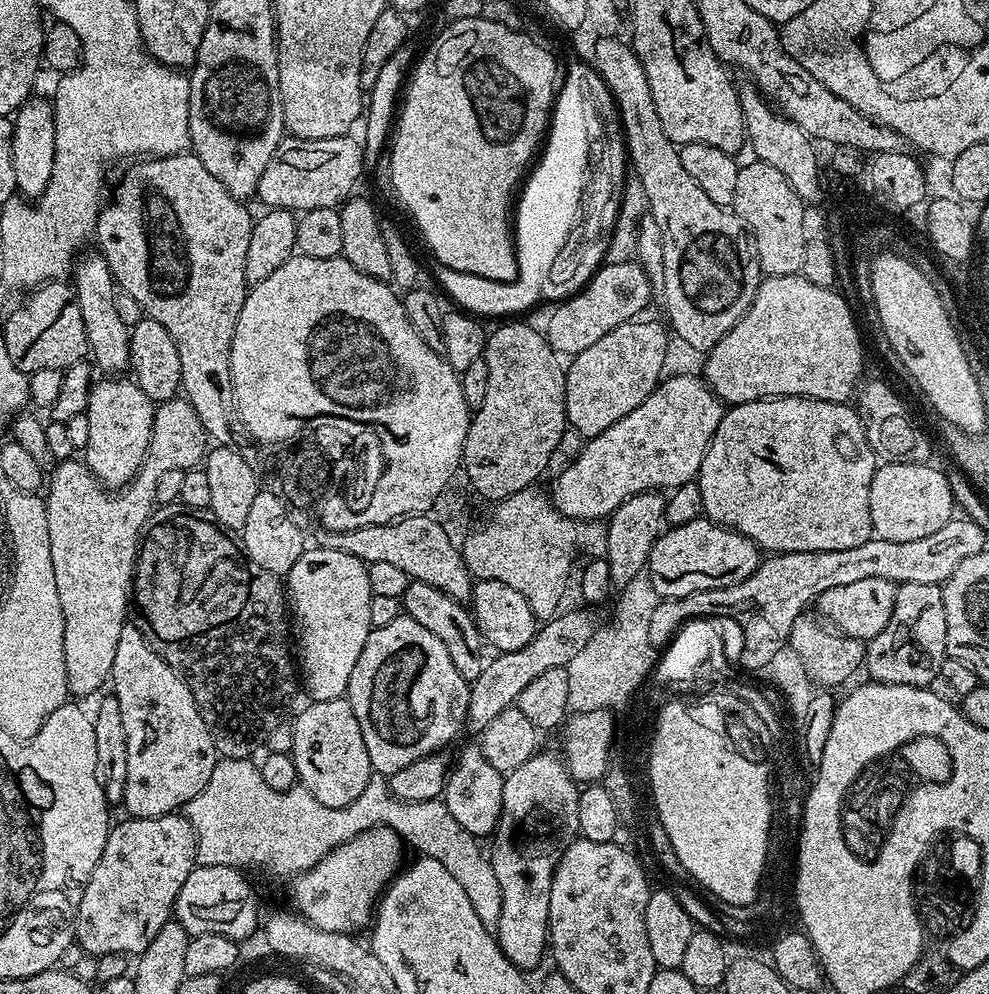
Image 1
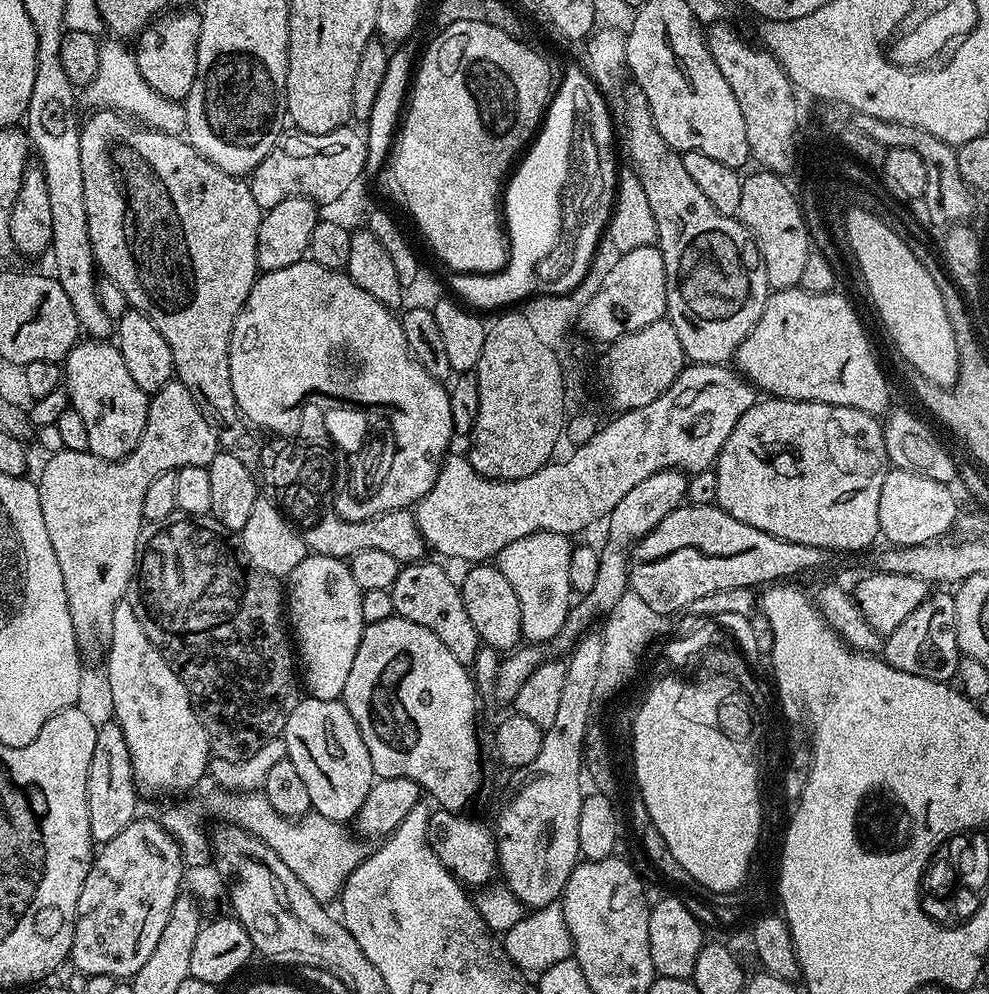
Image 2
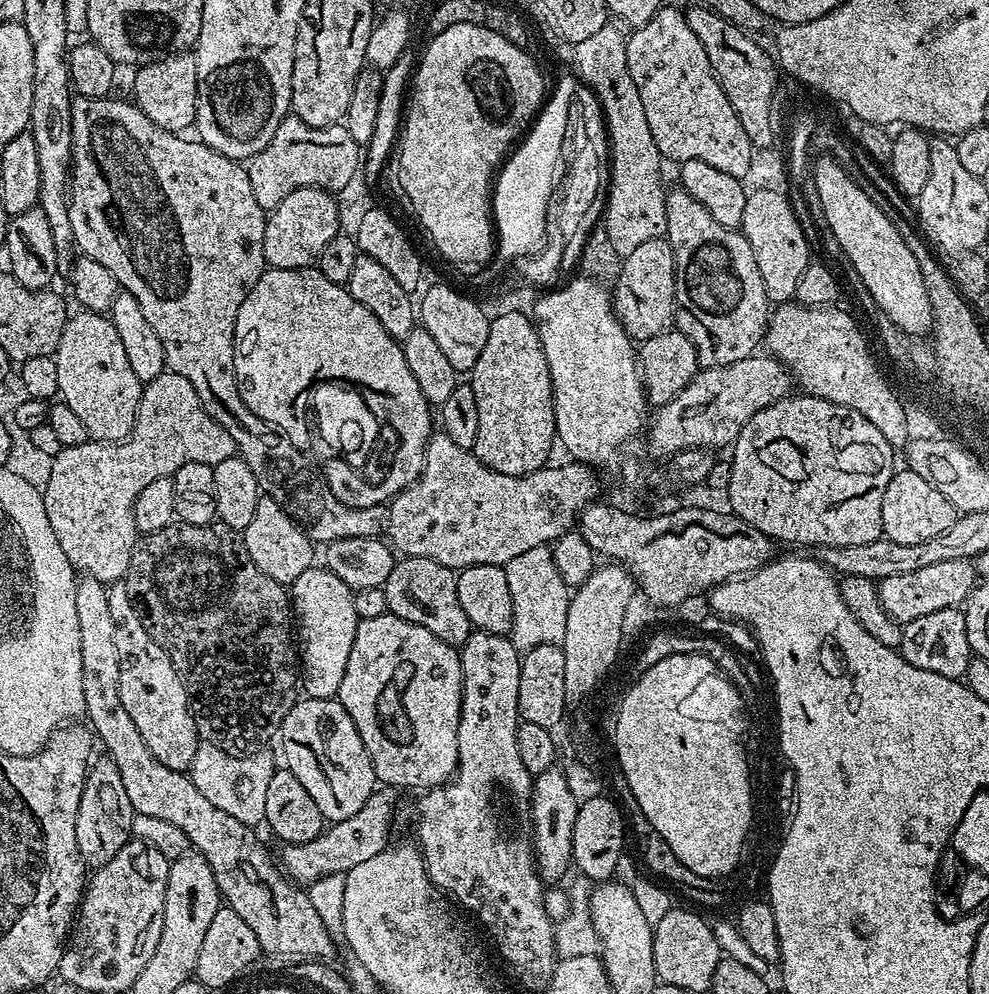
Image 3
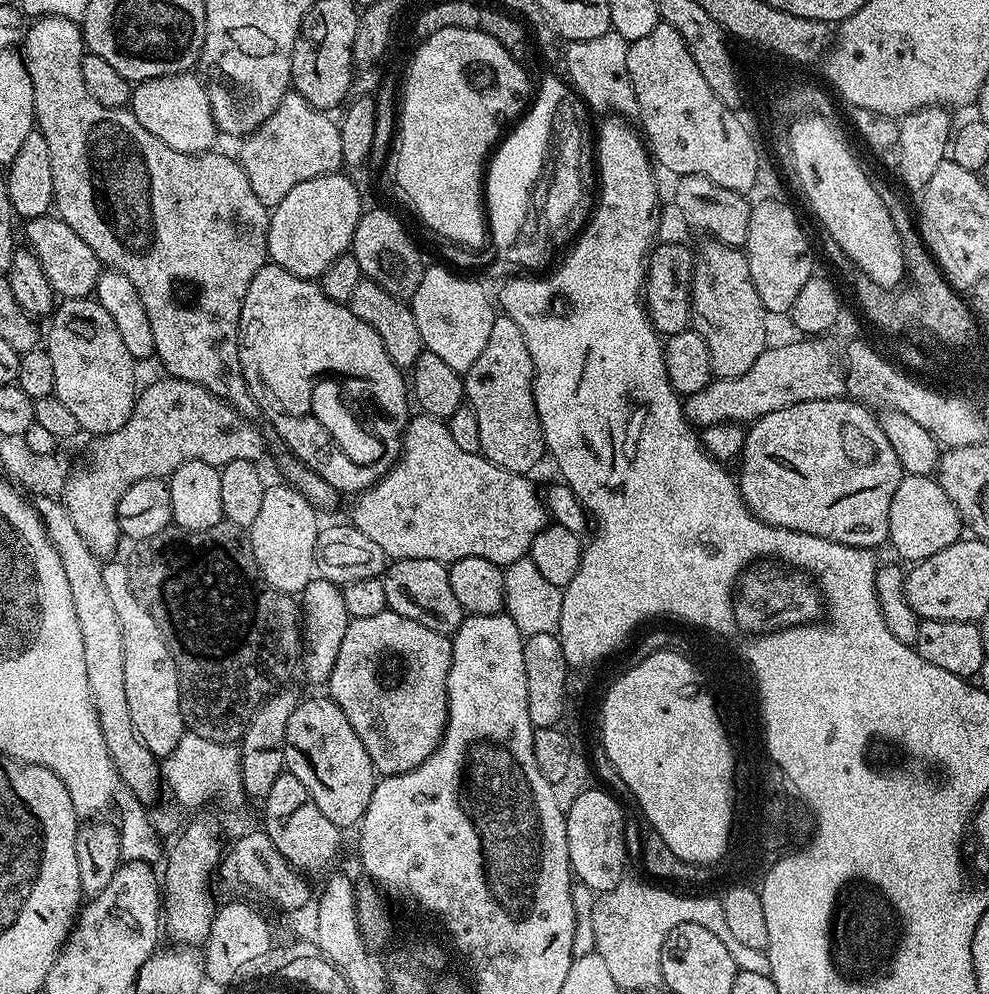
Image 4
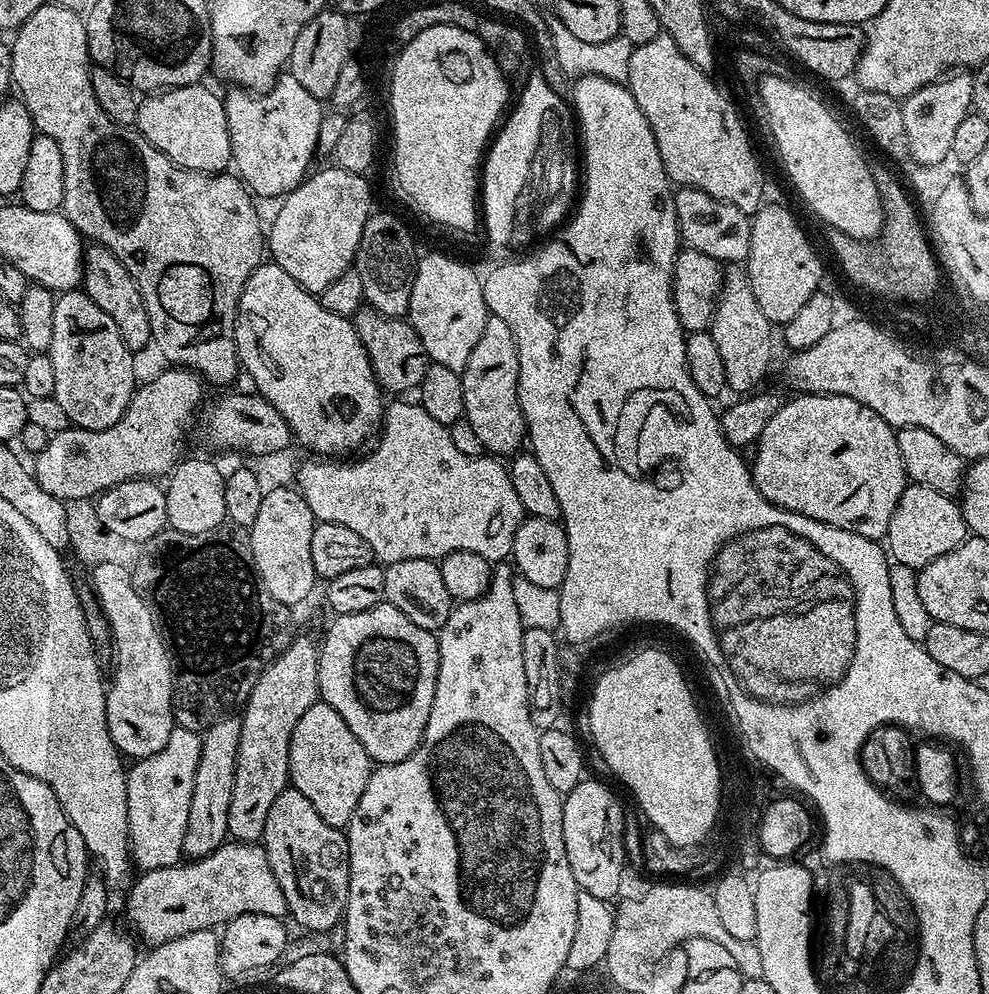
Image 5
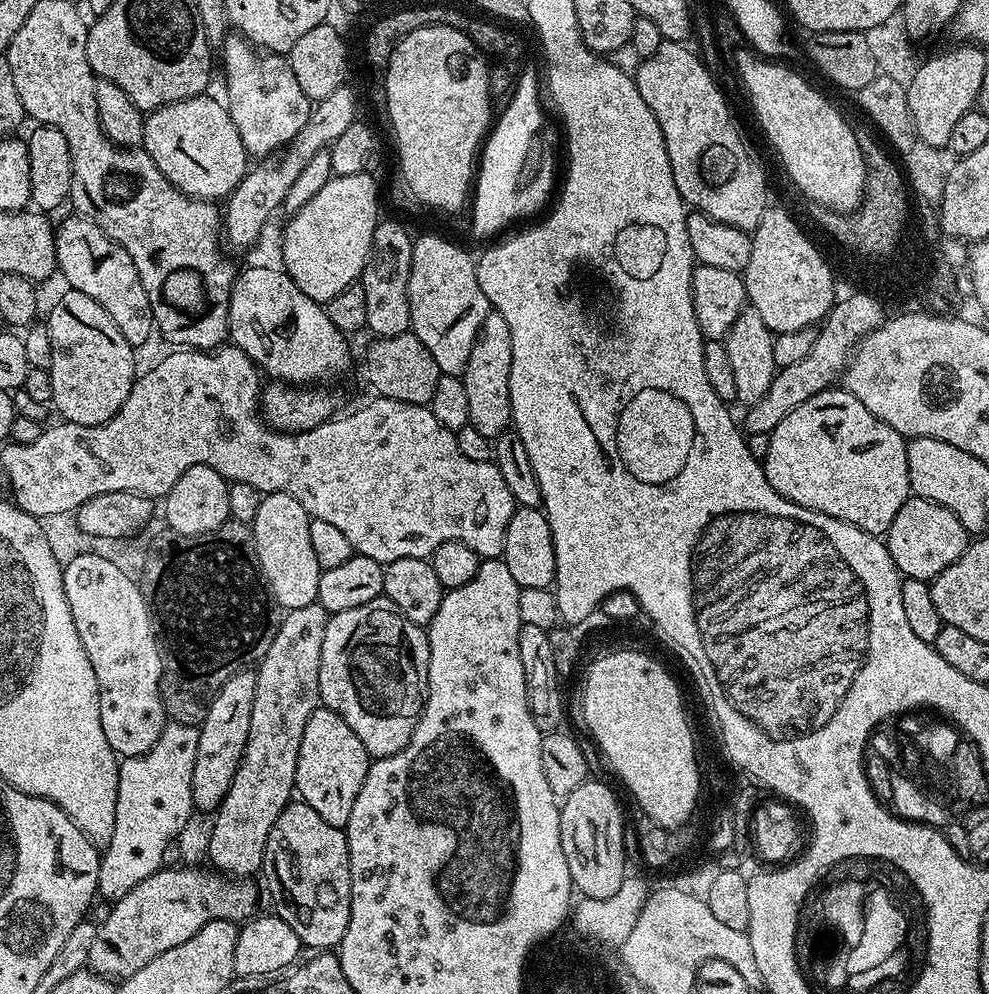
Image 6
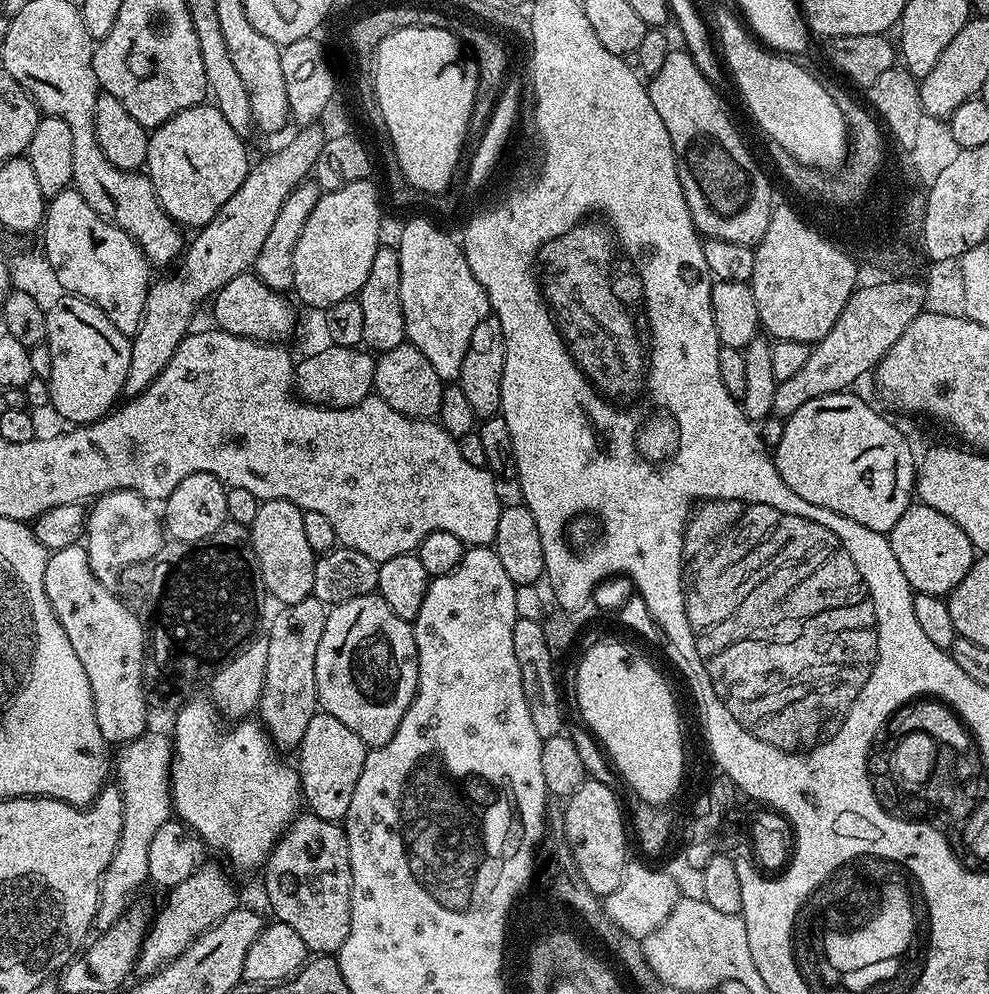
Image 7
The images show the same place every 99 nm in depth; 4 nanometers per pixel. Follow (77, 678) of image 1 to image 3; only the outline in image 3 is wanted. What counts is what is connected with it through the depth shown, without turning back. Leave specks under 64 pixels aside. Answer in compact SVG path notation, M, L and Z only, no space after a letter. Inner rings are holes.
M165 370L158 378L147 381L143 385L138 402L138 414L134 418L134 426L124 440L101 442L89 439L82 446L61 448L53 457L50 480L43 488L46 514L50 518L50 526L54 526L54 538L58 538L58 546L62 546L62 554L72 563L77 573L94 578L105 586L120 582L127 577L132 549L136 547L138 533L134 526L134 502L150 482L158 478L172 477L186 462L206 462L217 464L226 462L226 458L237 455L234 438L218 426L206 414L194 386L182 378L182 374L174 374Z

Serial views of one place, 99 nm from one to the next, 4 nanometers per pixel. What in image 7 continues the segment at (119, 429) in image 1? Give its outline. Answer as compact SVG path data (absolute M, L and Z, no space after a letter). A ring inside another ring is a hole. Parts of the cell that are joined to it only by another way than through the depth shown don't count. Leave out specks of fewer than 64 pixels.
M65 294L54 306L50 306L47 314L46 343L52 355L52 369L48 379L52 399L51 411L54 410L62 419L69 420L67 423L72 426L83 426L93 424L95 420L103 420L117 407L124 391L124 383L130 370L131 339L123 336L118 326L114 326L114 322L110 322L110 318L106 318L106 314L98 310L98 306L82 299L81 296Z

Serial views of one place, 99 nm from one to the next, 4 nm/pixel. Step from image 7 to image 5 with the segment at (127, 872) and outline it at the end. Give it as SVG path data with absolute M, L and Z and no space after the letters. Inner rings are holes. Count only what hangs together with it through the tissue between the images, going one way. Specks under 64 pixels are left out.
M177 725L158 754L135 761L127 771L129 851L133 863L143 871L168 868L183 857L194 774L201 757L201 739L199 733Z

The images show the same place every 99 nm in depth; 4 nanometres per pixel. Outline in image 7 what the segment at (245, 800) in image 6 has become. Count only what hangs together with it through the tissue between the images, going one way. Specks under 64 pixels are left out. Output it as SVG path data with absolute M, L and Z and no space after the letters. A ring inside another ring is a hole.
M310 595L302 602L283 605L279 611L266 633L266 682L262 686L258 720L277 749L285 750L299 746L310 718L318 710L314 658L318 654L318 638L326 630L328 608L317 596ZM204 864L200 869L192 870L184 881L169 887L166 894L168 897L160 913L149 923L140 947L140 957L134 969L135 975L140 978L153 976L159 968L166 967L171 960L182 955L203 932L210 930L238 906L235 886L216 864Z

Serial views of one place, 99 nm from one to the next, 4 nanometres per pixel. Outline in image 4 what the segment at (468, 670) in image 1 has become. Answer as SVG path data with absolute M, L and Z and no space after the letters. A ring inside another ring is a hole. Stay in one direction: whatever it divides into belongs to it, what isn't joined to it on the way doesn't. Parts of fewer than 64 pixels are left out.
M410 558L391 561L382 579L386 586L388 608L402 614L402 618L410 618L410 622L419 622L430 630L438 630L438 634L446 637L451 637L463 622L466 613L458 602L454 589L450 587L448 569L436 560Z

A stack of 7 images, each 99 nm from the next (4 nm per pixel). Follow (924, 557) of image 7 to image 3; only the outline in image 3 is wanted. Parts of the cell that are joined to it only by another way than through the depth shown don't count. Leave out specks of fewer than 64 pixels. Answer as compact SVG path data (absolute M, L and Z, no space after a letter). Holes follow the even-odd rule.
M897 470L882 494L882 526L884 536L894 542L926 542L938 538L942 530L950 530L958 513L956 507L941 492L934 490L926 478L907 470Z

